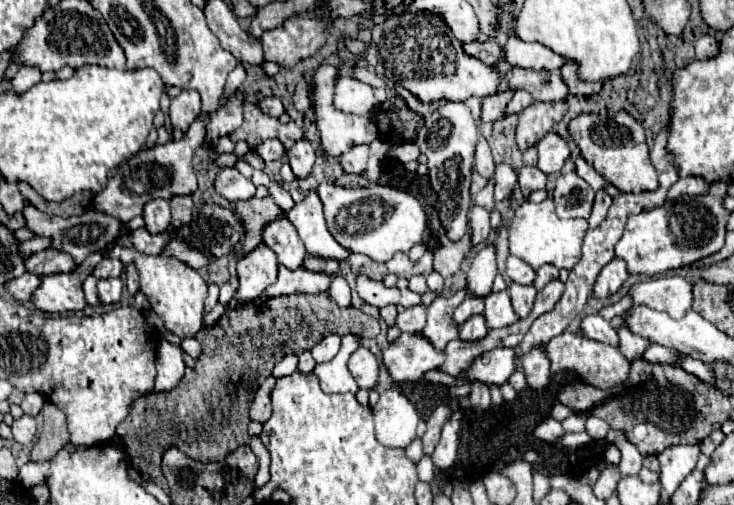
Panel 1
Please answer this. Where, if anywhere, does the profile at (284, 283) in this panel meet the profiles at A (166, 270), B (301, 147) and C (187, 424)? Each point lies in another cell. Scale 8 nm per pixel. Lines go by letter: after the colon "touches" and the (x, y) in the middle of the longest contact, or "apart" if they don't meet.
A: apart
B: apart
C: touches (295, 293)

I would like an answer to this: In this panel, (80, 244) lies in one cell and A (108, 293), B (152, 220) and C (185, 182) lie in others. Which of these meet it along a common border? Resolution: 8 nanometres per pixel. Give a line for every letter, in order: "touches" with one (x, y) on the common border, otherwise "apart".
A: apart
B: apart
C: touches (107, 214)

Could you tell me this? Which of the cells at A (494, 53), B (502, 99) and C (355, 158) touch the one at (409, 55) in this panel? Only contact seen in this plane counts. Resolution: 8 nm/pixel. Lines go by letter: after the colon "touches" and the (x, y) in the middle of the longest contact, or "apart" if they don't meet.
A: touches (477, 58)
B: touches (489, 95)
C: apart

